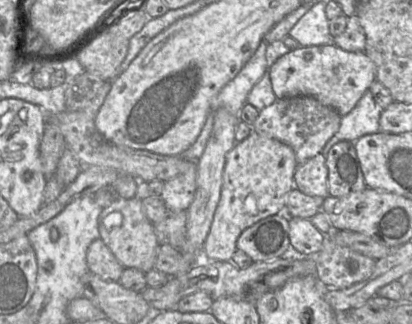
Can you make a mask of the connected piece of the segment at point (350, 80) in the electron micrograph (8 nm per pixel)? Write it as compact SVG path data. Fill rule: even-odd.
M313 45L291 50L278 58L269 68L272 89L277 99L310 96L336 110L340 116L348 114L358 103L370 85L376 80L376 68L364 52L349 52L336 45Z

